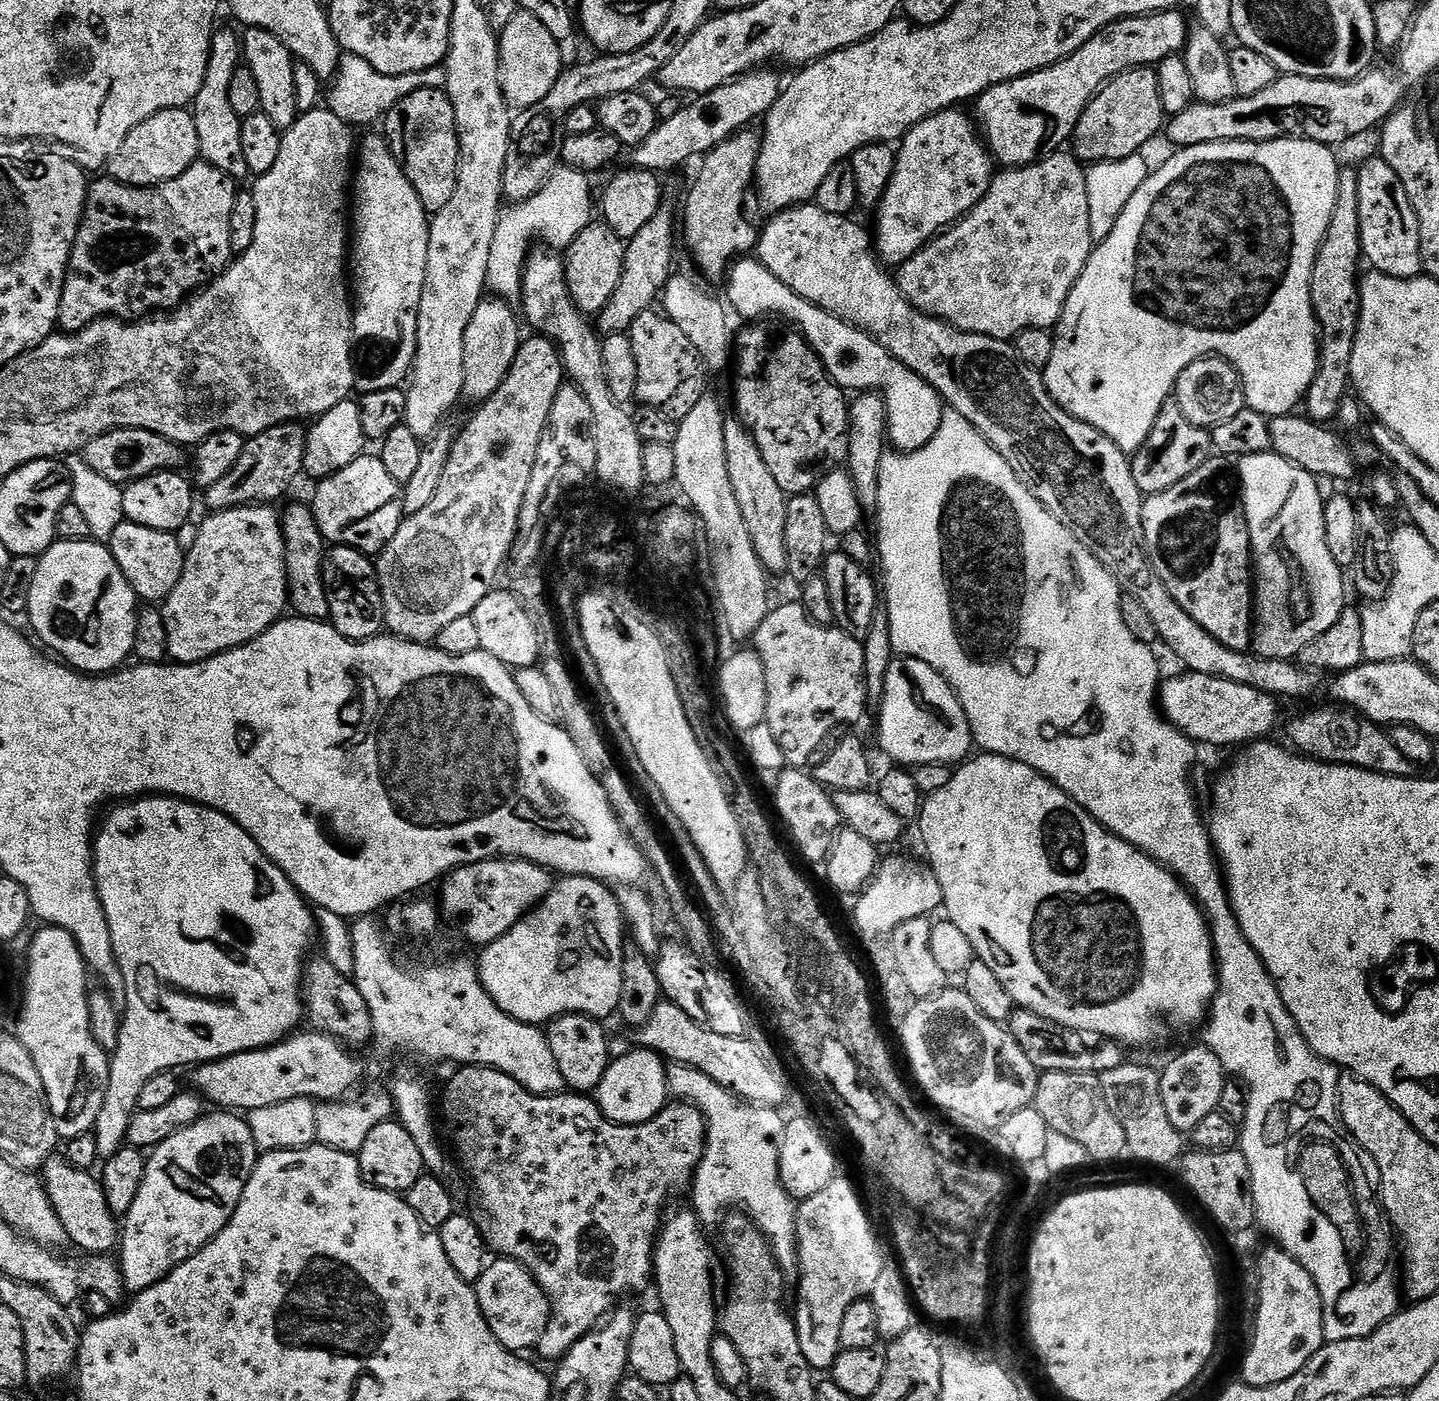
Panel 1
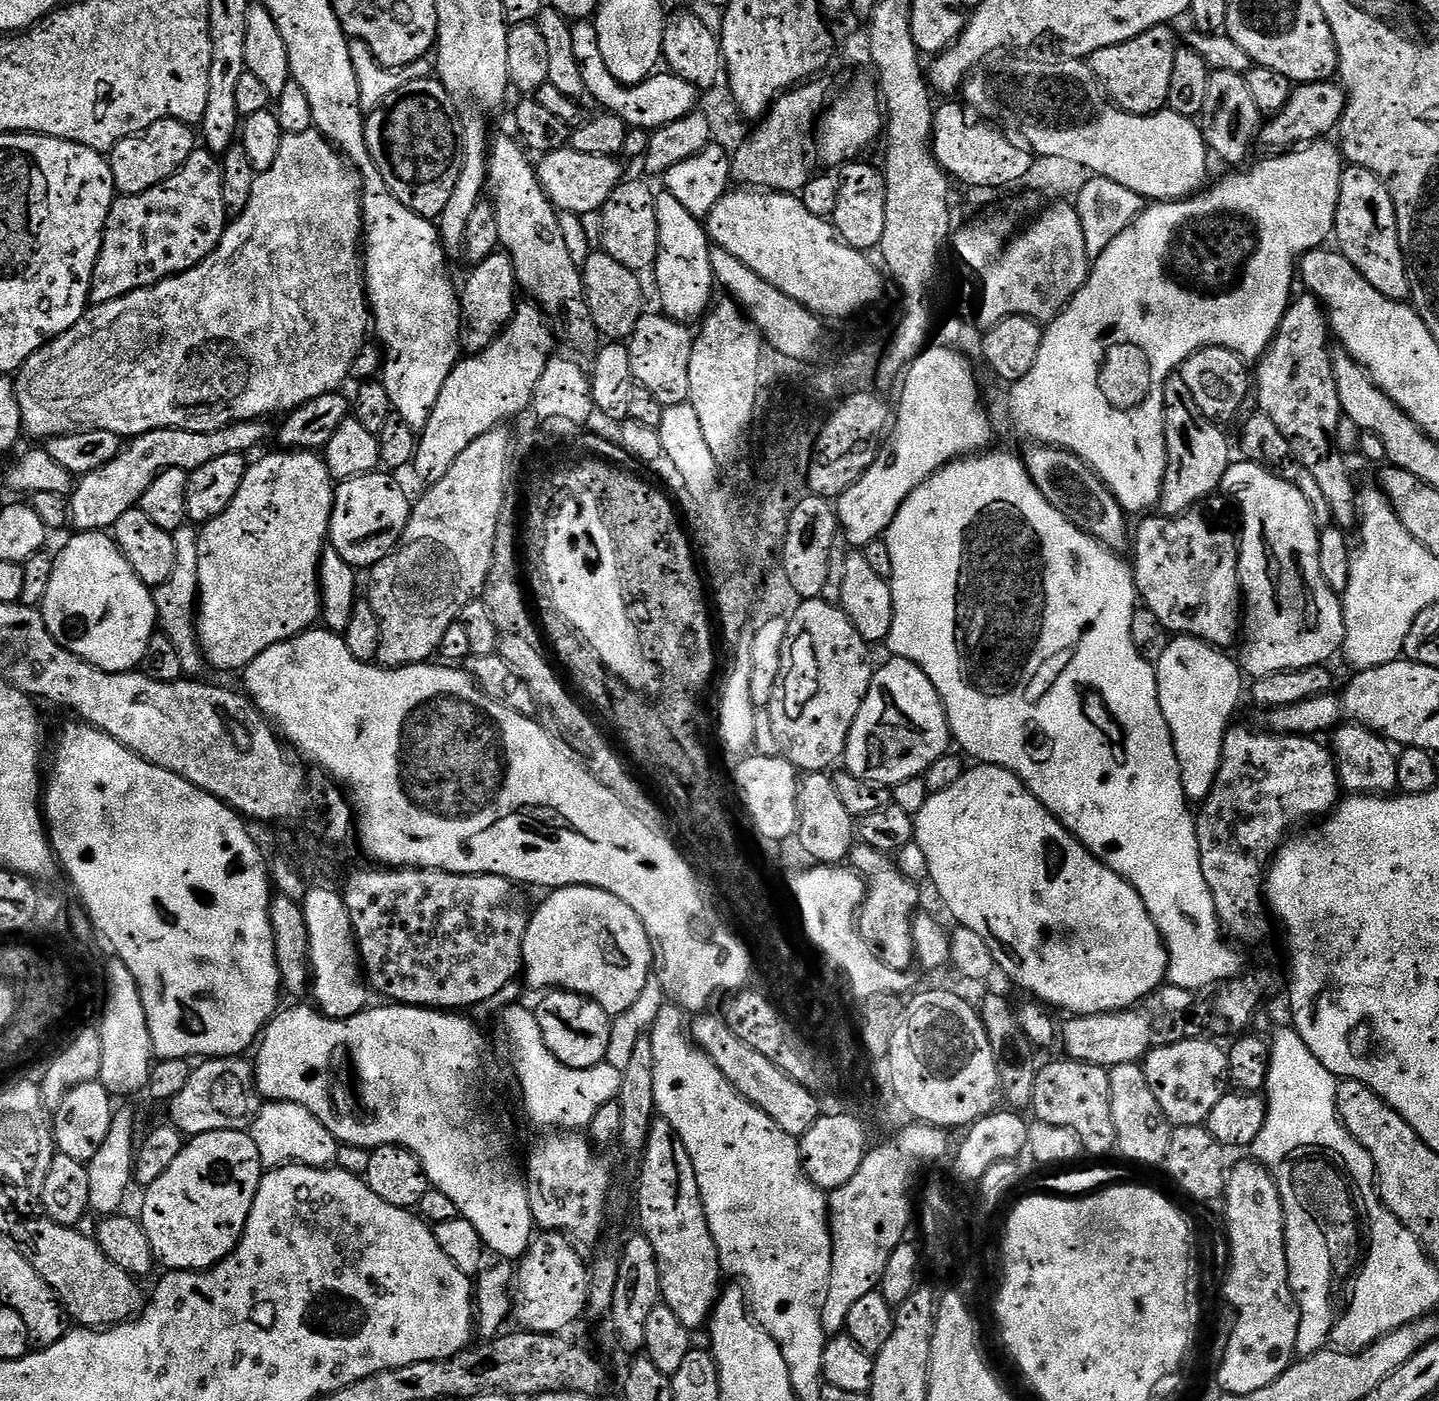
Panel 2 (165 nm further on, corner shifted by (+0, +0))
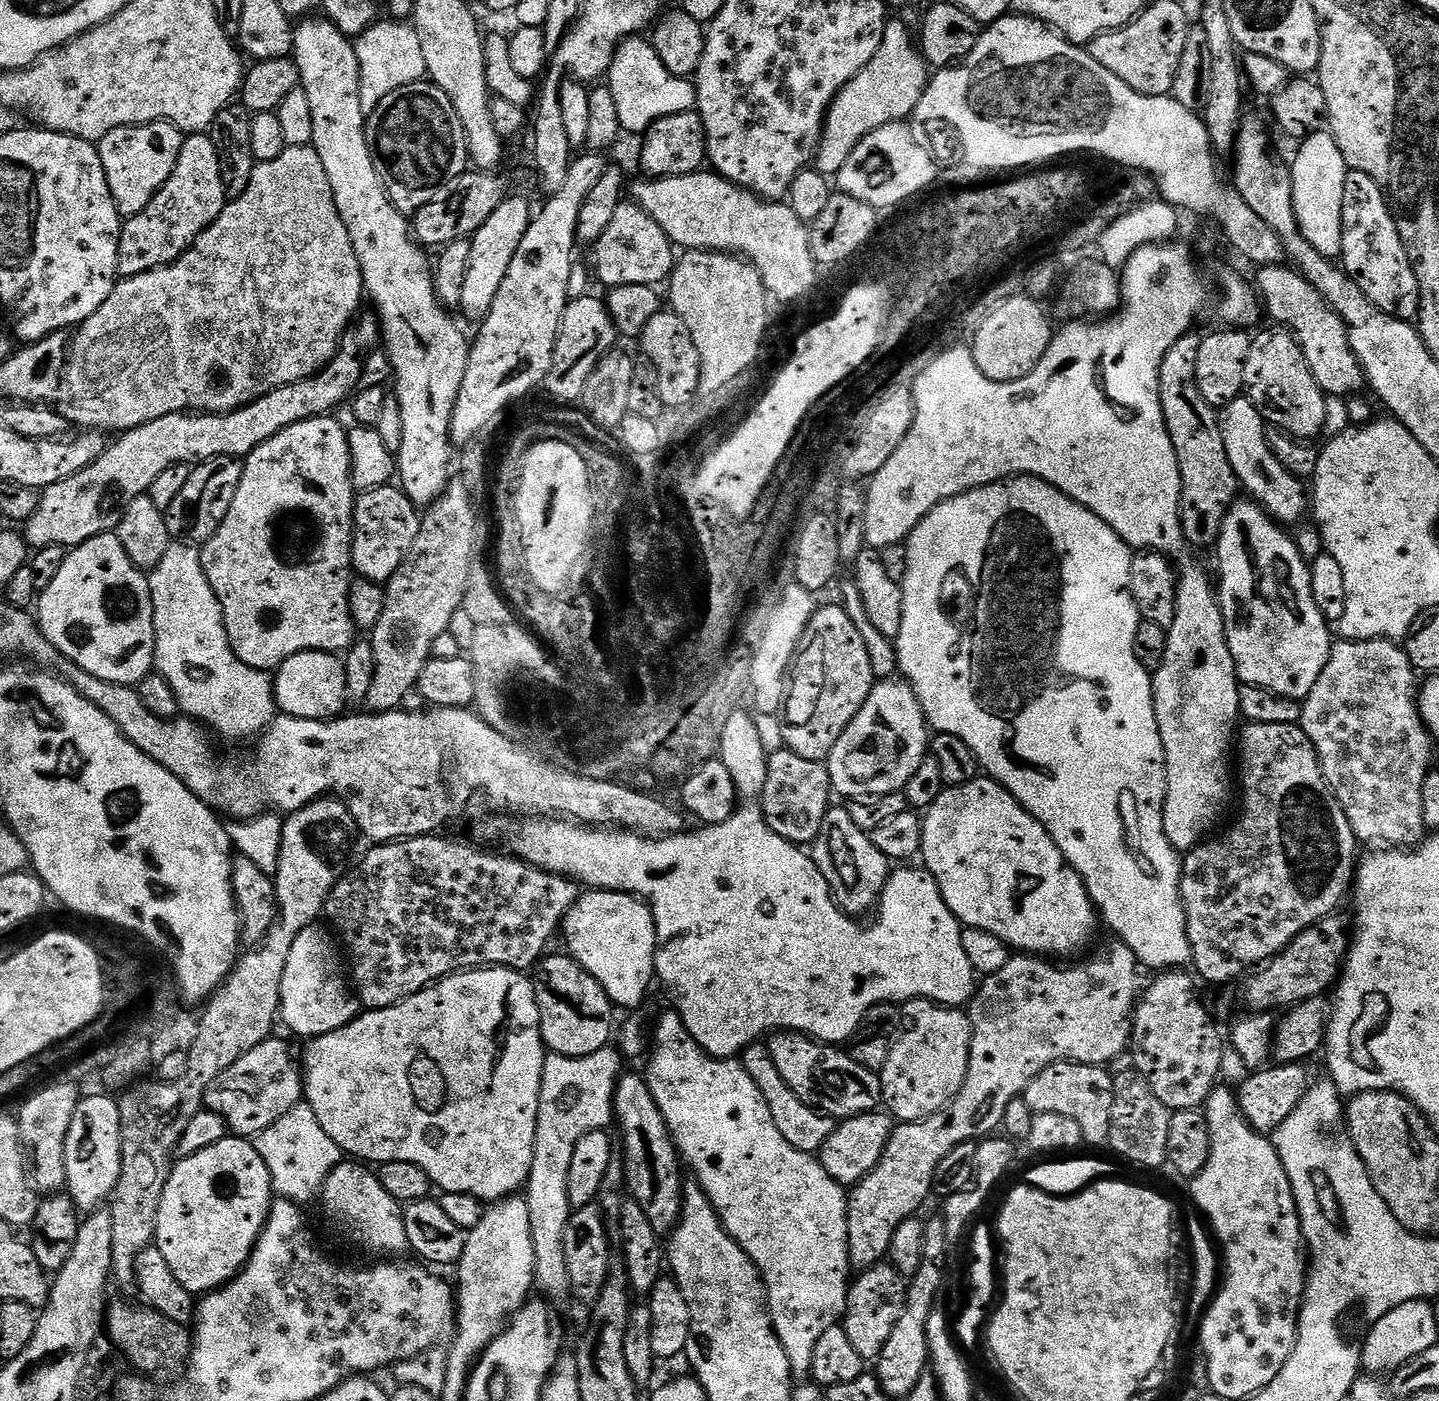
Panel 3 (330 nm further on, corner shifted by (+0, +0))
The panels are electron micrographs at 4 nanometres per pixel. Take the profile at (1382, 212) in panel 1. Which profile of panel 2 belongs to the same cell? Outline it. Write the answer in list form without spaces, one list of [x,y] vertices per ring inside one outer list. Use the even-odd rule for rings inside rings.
[[[1348,166],[1341,171],[1334,240],[1340,243],[1337,244],[1338,251],[1356,267],[1362,278],[1366,278],[1366,282],[1370,282],[1370,286],[1374,286],[1374,290],[1378,290],[1378,294],[1386,294],[1386,298],[1391,300],[1409,299],[1408,269],[1404,266],[1404,251],[1400,245],[1394,202],[1390,198],[1387,183],[1370,170],[1359,166]]]

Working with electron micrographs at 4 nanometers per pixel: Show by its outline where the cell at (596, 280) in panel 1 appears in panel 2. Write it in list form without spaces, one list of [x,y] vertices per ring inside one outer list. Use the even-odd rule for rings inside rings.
[[[592,250],[582,261],[582,275],[584,278],[584,297],[586,298],[586,306],[590,310],[590,318],[594,322],[597,333],[601,337],[607,338],[612,342],[624,342],[632,335],[634,326],[638,326],[641,316],[645,315],[644,308],[644,288],[640,285],[641,277],[637,273],[631,272],[626,266],[622,266],[622,262],[614,262],[614,258],[610,258],[610,254],[606,254],[603,250]]]

